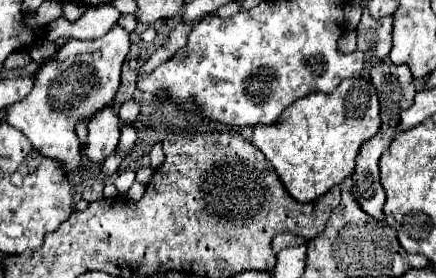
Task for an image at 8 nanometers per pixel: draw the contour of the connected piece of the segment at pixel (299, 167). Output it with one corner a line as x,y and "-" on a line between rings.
364,77
344,79
332,93
310,93
294,101
272,125
256,125
252,143
278,171
288,193
308,203
354,173
360,145
380,129
376,89

